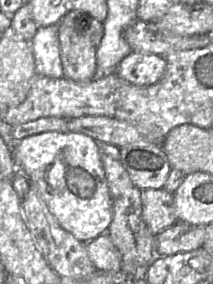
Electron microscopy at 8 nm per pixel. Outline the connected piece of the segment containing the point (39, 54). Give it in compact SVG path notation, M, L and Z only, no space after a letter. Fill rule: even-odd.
M59 24L38 27L30 45L37 75L51 78L64 77L60 53Z

